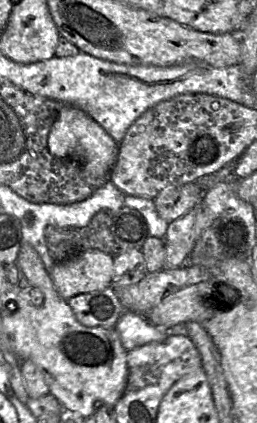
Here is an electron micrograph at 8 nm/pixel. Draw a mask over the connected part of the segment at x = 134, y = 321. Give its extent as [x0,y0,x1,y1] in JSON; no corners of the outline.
[115,311,168,351]

